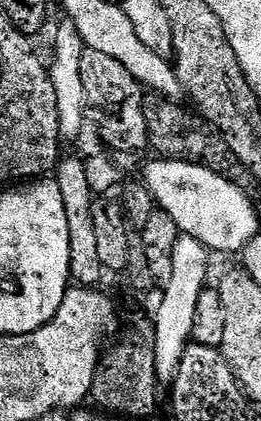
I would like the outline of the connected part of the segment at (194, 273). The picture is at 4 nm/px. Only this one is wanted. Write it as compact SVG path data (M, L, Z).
M185 234L179 235L176 250L172 250L172 278L164 285L166 292L158 304L158 313L152 316L156 374L163 385L173 385L180 368L180 358L192 342L192 322L196 318L196 302L207 287L206 271L210 268L211 253L199 240Z

